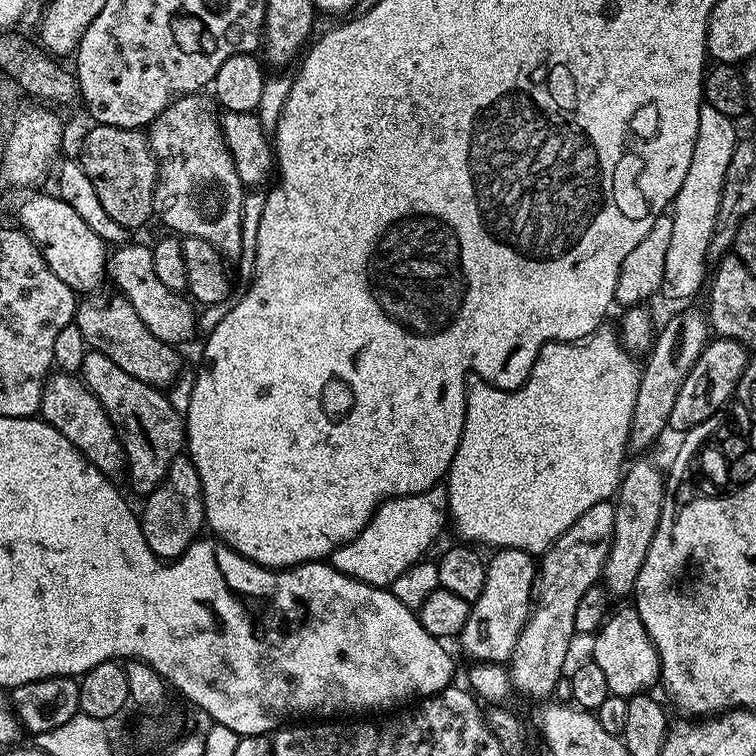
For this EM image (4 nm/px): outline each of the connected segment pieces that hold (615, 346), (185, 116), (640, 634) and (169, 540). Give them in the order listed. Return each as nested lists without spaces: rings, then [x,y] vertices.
[[[600,326],[587,338],[581,338],[575,342],[544,344],[527,382],[520,388],[511,390],[498,388],[494,384],[489,384],[487,380],[479,378],[467,381],[462,438],[458,442],[458,450],[450,462],[446,477],[448,515],[451,523],[456,523],[457,530],[468,539],[465,541],[475,542],[477,545],[493,544],[493,549],[496,550],[521,548],[524,552],[543,554],[551,548],[552,543],[559,536],[566,534],[566,530],[570,530],[570,526],[574,526],[574,522],[578,522],[578,518],[582,518],[582,514],[586,514],[586,510],[590,510],[590,506],[598,506],[598,502],[603,500],[611,501],[617,495],[621,477],[626,469],[624,455],[630,452],[634,404],[638,398],[638,386],[640,385],[641,369],[632,360],[635,359],[625,350],[619,335],[613,329],[611,332],[608,326]]]
[[[199,95],[182,96],[173,99],[162,114],[158,114],[147,129],[152,153],[158,161],[156,182],[155,215],[173,233],[181,237],[193,236],[210,242],[224,258],[239,257],[242,253],[242,218],[246,185],[240,179],[235,162],[228,149],[228,142],[221,125],[208,114],[208,108]]]
[[[628,606],[621,612],[614,612],[601,623],[595,633],[596,641],[592,644],[590,660],[602,669],[611,695],[631,698],[647,693],[651,689],[648,687],[660,680],[660,656],[635,607]]]
[[[181,454],[170,462],[170,470],[164,481],[158,487],[147,493],[144,512],[139,513],[142,534],[146,538],[146,546],[155,556],[160,557],[163,552],[172,552],[180,556],[193,540],[201,535],[200,527],[205,527],[204,491],[202,482],[198,478],[198,470],[194,466],[192,457]]]

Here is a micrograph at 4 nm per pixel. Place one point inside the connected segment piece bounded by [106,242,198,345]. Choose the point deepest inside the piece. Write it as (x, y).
(131, 266)

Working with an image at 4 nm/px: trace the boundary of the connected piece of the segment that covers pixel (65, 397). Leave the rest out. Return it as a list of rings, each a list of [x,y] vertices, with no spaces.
[[[72,374],[53,375],[44,385],[39,415],[50,426],[54,426],[54,430],[61,432],[105,476],[116,478],[119,472],[121,475],[125,471],[124,447],[120,445],[112,420],[104,412],[96,395],[84,385],[83,379]]]

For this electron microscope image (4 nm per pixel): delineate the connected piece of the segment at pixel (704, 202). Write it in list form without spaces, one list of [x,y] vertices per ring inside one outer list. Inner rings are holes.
[[[709,104],[700,105],[694,158],[690,158],[690,170],[686,170],[686,178],[682,178],[682,186],[676,190],[674,207],[670,212],[673,230],[667,249],[662,292],[672,300],[688,300],[703,284],[705,287],[704,263],[710,260],[708,247],[716,232],[718,202],[722,202],[726,166],[730,166],[732,146],[738,136],[732,124],[733,117],[721,114]]]

